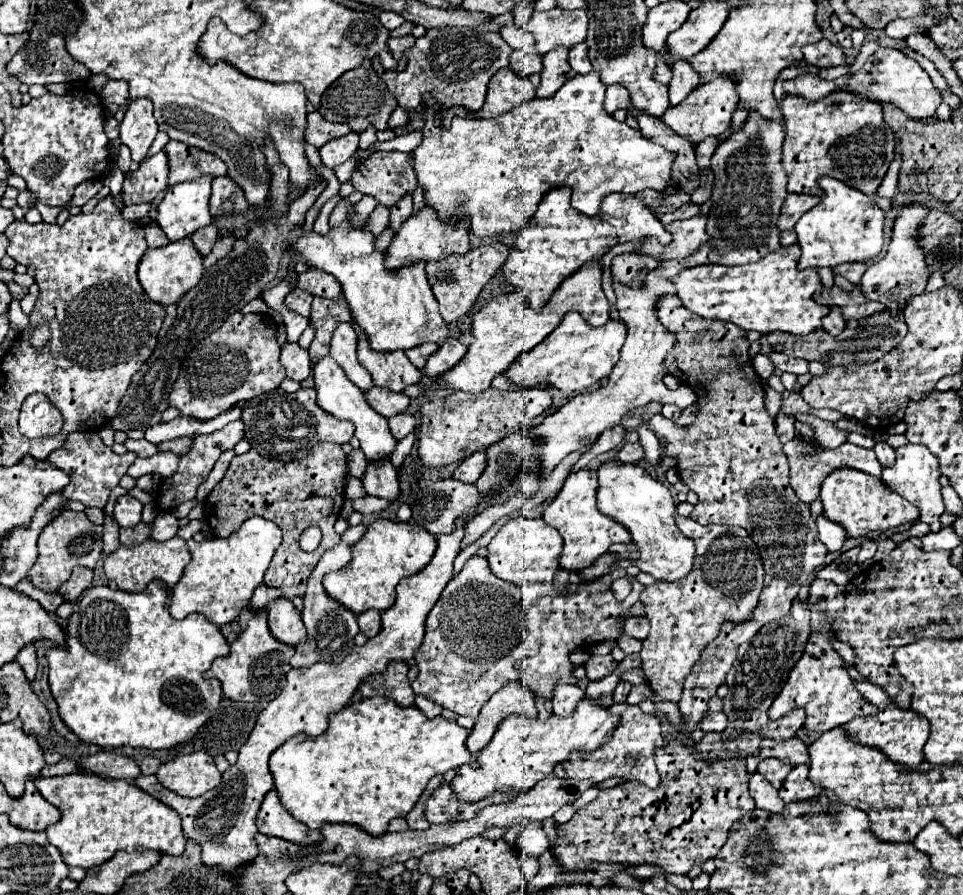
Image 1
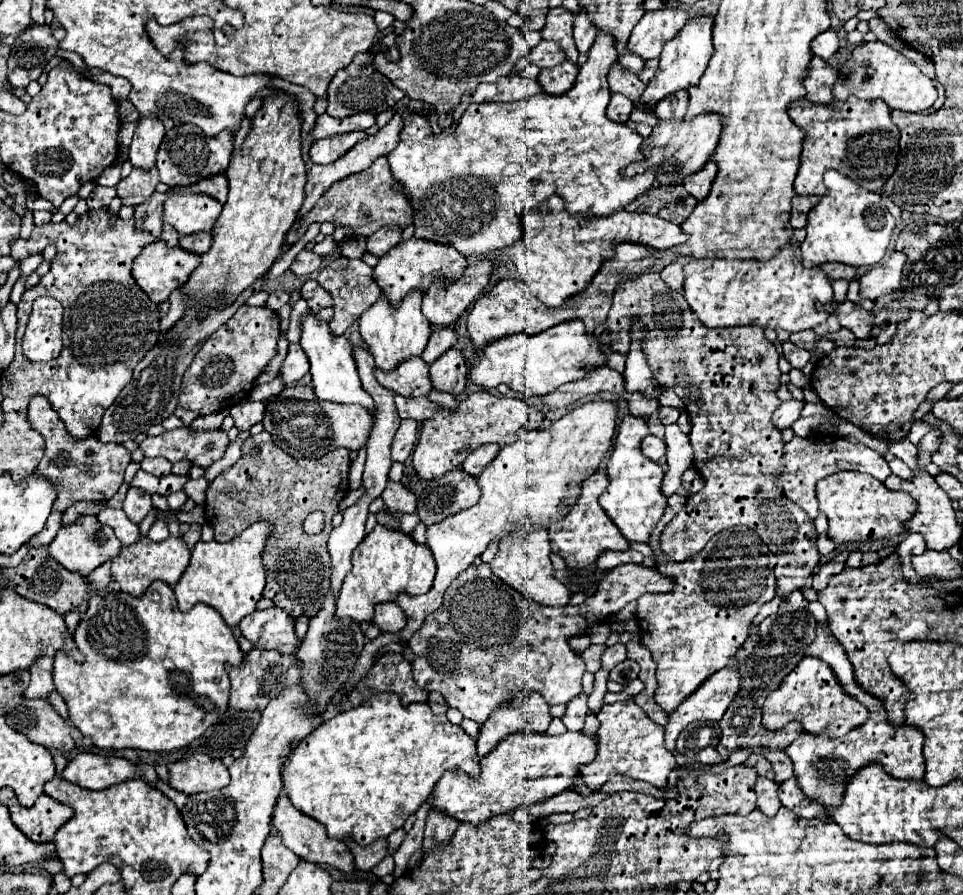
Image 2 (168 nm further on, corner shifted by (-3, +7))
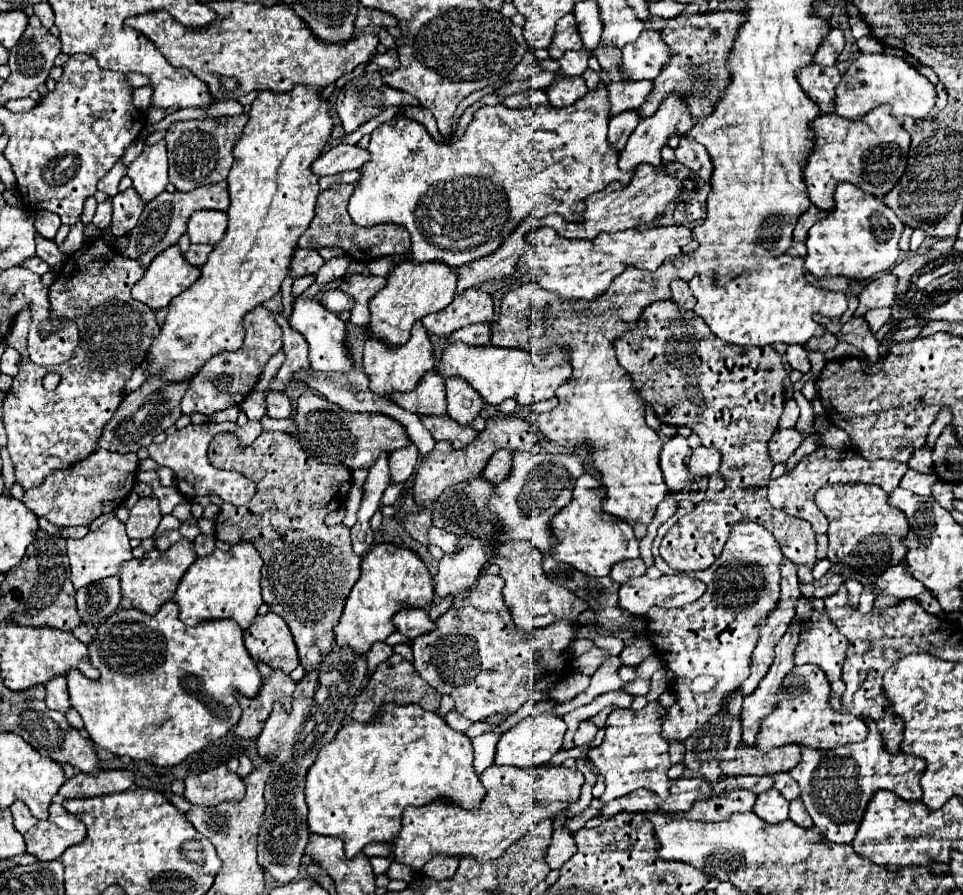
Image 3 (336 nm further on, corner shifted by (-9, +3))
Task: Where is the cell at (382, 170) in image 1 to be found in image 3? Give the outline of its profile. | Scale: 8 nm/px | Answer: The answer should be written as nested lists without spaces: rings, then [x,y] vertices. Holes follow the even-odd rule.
[[[337,184],[335,188],[323,190],[317,196],[315,218],[309,228],[299,238],[299,248],[319,248],[319,246],[341,246],[351,258],[359,262],[371,262],[389,254],[405,254],[411,248],[411,236],[401,224],[377,224],[377,226],[357,226],[347,214],[347,202],[355,190],[355,184]]]

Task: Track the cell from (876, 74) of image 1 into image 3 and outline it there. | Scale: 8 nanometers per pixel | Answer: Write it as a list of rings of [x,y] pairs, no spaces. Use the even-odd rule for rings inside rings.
[[[861,54],[859,58],[855,58],[849,66],[849,70],[845,72],[841,84],[837,86],[835,90],[835,106],[837,106],[837,114],[843,116],[843,118],[859,118],[861,114],[869,112],[871,108],[879,106],[879,104],[889,104],[893,108],[893,116],[897,120],[905,118],[905,116],[911,116],[911,118],[927,118],[931,114],[931,110],[935,108],[937,104],[937,92],[935,92],[935,86],[923,76],[917,72],[915,66],[911,66],[905,58],[899,58],[899,56],[889,56],[889,54]]]

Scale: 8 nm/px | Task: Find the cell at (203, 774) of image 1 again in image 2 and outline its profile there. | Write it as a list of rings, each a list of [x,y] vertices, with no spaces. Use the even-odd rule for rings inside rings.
[[[193,754],[185,760],[173,762],[169,768],[169,784],[183,794],[211,792],[229,784],[229,772],[221,760],[207,754]]]

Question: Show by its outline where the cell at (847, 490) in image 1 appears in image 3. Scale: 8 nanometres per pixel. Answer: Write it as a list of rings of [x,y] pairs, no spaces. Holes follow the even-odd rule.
[[[831,484],[831,486],[821,488],[817,492],[815,500],[817,500],[817,506],[821,508],[821,512],[829,520],[829,530],[827,530],[829,552],[827,552],[827,558],[833,564],[841,562],[841,564],[847,564],[853,568],[867,570],[867,574],[879,574],[887,566],[895,566],[905,558],[905,546],[901,544],[901,540],[909,532],[907,516],[899,508],[889,506],[889,498],[879,486],[875,486],[875,484]]]

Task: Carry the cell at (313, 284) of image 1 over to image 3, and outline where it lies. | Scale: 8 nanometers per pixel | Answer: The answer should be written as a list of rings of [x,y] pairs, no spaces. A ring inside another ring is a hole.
[[[297,248],[291,260],[291,274],[295,278],[305,274],[317,274],[319,268],[325,264],[325,260],[319,256],[317,250],[301,250]]]

